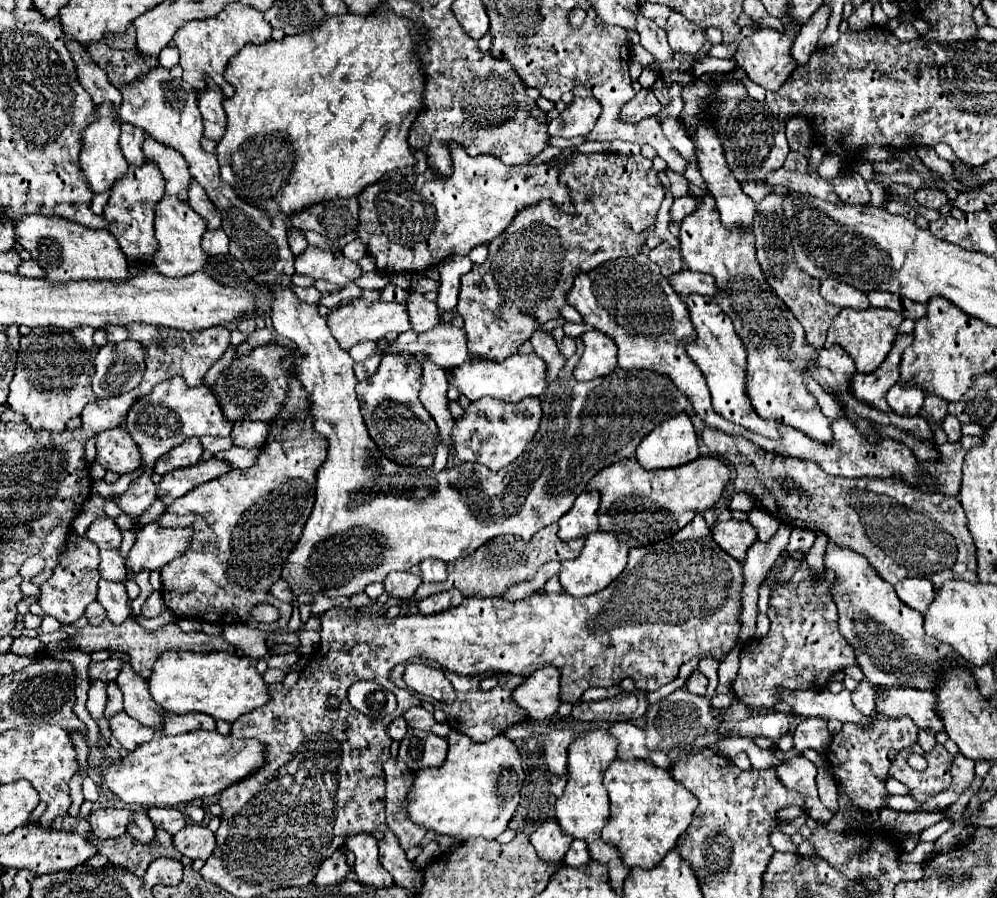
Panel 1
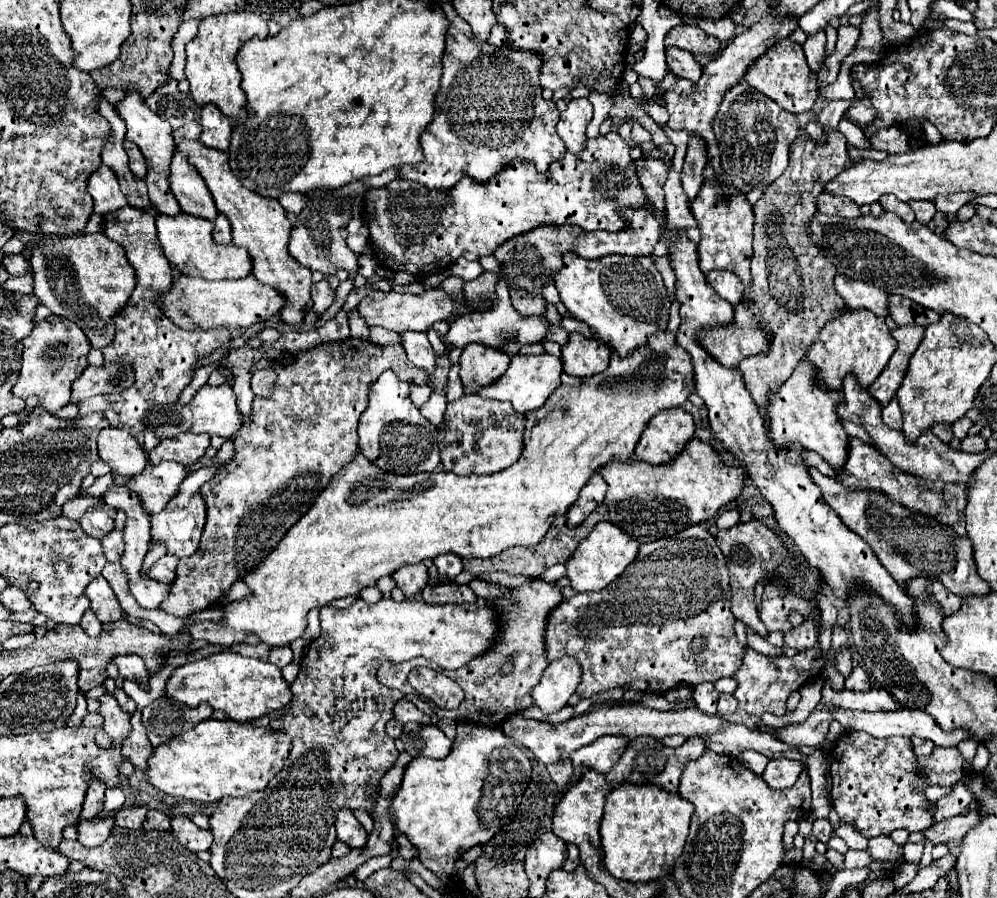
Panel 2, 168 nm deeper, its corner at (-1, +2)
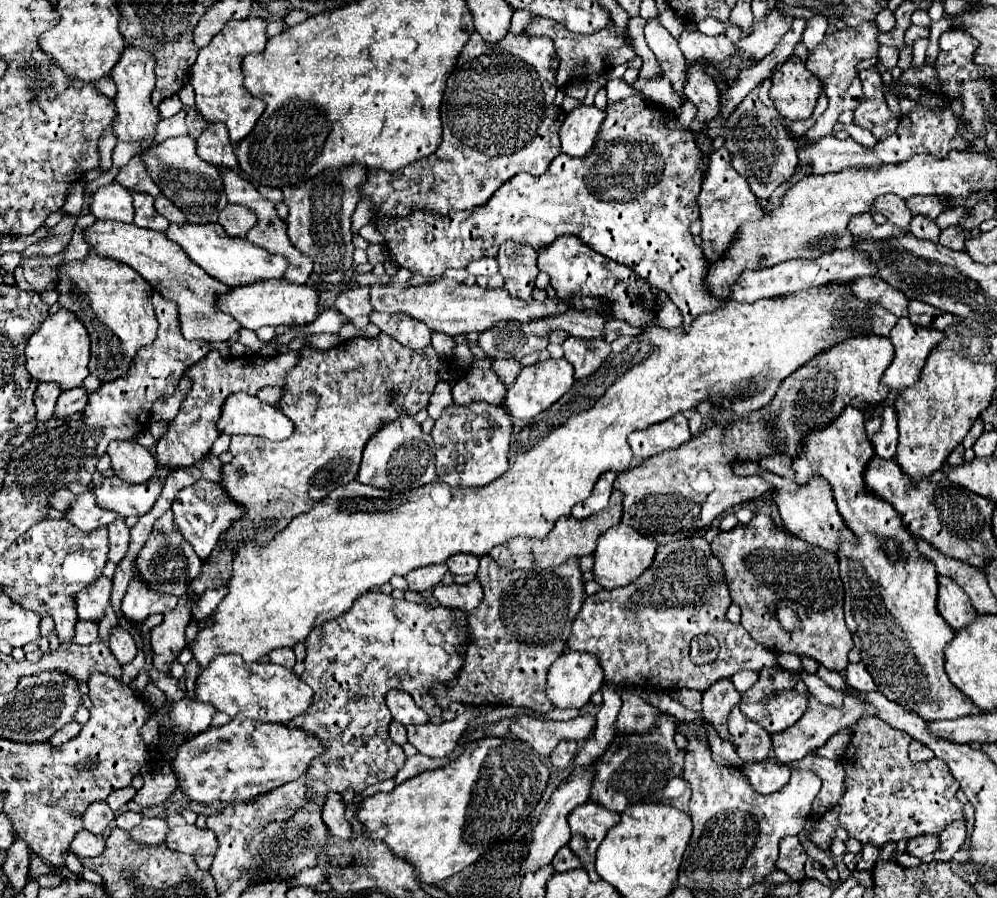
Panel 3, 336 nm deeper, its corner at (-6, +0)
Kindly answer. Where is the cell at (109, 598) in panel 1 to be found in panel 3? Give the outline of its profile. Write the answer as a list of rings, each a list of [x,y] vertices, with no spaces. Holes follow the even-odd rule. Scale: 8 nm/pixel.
[[[106,576],[98,578],[98,582],[82,590],[82,594],[78,594],[76,598],[78,618],[100,622],[106,616],[106,608],[110,606],[110,592],[112,592],[112,580]]]

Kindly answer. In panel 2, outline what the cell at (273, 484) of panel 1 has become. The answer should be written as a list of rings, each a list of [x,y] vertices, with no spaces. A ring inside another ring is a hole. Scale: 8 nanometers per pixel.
[[[361,338],[319,344],[297,354],[289,364],[277,362],[273,370],[277,372],[273,392],[267,398],[253,400],[251,420],[235,436],[231,436],[235,446],[233,458],[207,484],[201,486],[201,496],[207,502],[207,524],[201,536],[201,548],[193,556],[179,560],[177,578],[171,584],[167,600],[161,602],[161,610],[171,616],[187,618],[193,612],[217,606],[231,584],[241,580],[241,572],[253,570],[279,544],[289,528],[311,508],[333,474],[353,460],[353,454],[357,452],[359,416],[367,408],[371,384],[377,382],[383,370],[393,370],[409,384],[427,384],[425,372],[421,372],[421,368],[415,364],[409,364],[401,344],[377,346]]]

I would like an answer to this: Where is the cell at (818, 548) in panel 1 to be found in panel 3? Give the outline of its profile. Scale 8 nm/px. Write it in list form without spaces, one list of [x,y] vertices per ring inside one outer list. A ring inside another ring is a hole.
[[[820,666],[818,668],[818,672],[816,672],[830,688],[836,688],[836,690],[840,690],[840,692],[844,692],[844,688],[846,688],[846,680],[842,678],[842,674],[838,674],[838,672],[828,670],[824,668],[824,666]]]

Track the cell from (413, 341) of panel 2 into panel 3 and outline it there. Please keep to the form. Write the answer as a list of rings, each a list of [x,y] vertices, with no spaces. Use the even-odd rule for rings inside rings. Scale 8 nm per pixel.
[[[372,312],[370,322],[406,348],[420,350],[430,346],[430,330],[426,330],[426,324],[414,322],[414,318],[394,318],[392,314]]]

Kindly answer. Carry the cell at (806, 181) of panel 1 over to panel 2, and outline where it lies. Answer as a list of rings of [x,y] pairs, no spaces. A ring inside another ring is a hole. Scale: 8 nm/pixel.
[[[819,194],[817,200],[817,208],[821,214],[835,214],[841,218],[859,218],[861,216],[861,208],[841,196],[833,196],[833,194]]]

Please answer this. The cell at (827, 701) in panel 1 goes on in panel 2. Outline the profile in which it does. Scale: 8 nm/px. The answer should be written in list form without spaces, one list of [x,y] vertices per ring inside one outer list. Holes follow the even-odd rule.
[[[835,710],[833,718],[845,728],[845,730],[863,730],[875,738],[889,738],[889,736],[919,736],[931,740],[935,746],[957,746],[963,740],[971,740],[971,734],[965,730],[953,730],[953,732],[943,732],[941,726],[929,716],[927,712],[921,710],[897,710],[897,712],[877,712],[877,714],[865,714],[865,712],[853,712],[853,710]]]

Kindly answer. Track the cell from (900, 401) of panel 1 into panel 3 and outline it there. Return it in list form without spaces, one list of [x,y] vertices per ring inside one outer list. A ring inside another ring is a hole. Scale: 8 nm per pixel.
[[[886,404],[882,406],[882,428],[880,432],[872,438],[874,450],[880,458],[894,458],[896,454],[896,442],[898,442],[898,412],[894,410],[894,406]]]

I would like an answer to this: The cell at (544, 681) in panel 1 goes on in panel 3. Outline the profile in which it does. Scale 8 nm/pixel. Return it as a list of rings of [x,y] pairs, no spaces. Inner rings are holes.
[[[566,652],[548,670],[546,694],[556,708],[582,708],[604,682],[598,660],[588,652]]]

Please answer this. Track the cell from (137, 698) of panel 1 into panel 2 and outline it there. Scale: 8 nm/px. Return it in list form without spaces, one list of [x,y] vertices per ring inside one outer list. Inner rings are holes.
[[[135,654],[115,656],[113,664],[119,668],[121,678],[135,680],[141,684],[143,690],[149,690],[149,676],[147,676],[147,668],[145,668],[145,662],[141,660],[141,656],[135,656]]]

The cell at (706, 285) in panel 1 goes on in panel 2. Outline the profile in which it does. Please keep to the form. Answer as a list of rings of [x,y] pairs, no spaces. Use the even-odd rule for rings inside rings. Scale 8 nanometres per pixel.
[[[713,270],[707,274],[707,282],[709,286],[721,296],[725,298],[729,304],[739,304],[741,296],[743,296],[743,284],[739,280],[737,274],[733,272],[725,272],[725,270]]]

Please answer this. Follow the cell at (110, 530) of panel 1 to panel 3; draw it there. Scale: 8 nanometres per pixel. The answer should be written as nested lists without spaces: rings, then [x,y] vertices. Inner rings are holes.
[[[88,490],[80,494],[74,504],[70,504],[70,508],[66,510],[66,520],[70,520],[80,530],[92,532],[98,528],[108,528],[114,520],[118,520],[118,514],[100,508],[94,494]]]

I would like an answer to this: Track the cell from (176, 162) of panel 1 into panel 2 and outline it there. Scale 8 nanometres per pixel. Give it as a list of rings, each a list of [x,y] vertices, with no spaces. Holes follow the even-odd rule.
[[[127,90],[125,92],[125,98],[119,100],[117,104],[117,114],[121,116],[121,120],[125,122],[127,126],[127,134],[125,138],[127,140],[133,140],[139,150],[143,152],[145,160],[147,160],[147,166],[149,166],[149,174],[145,178],[147,182],[147,188],[149,188],[149,200],[151,200],[151,206],[159,212],[159,214],[167,214],[167,216],[175,216],[181,212],[173,192],[169,190],[169,180],[167,180],[167,174],[169,174],[169,162],[171,162],[171,156],[173,156],[173,138],[171,138],[171,126],[167,120],[163,120],[161,116],[157,116],[155,112],[149,110],[149,106],[145,104],[145,98],[137,92],[137,90]]]

